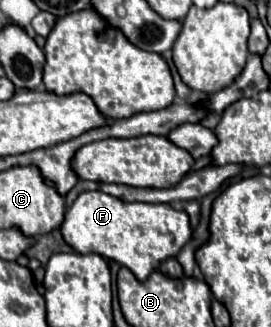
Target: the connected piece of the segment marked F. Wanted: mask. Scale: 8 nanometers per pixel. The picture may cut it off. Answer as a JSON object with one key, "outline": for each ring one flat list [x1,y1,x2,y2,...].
{"outline":[[95,190,81,192,73,206,67,208,61,236,75,252,95,252,103,258,115,260,127,266,143,282,153,270,157,270,159,262,177,256,177,252,189,242,191,228,189,216,183,210,171,208,169,204,125,202]]}

